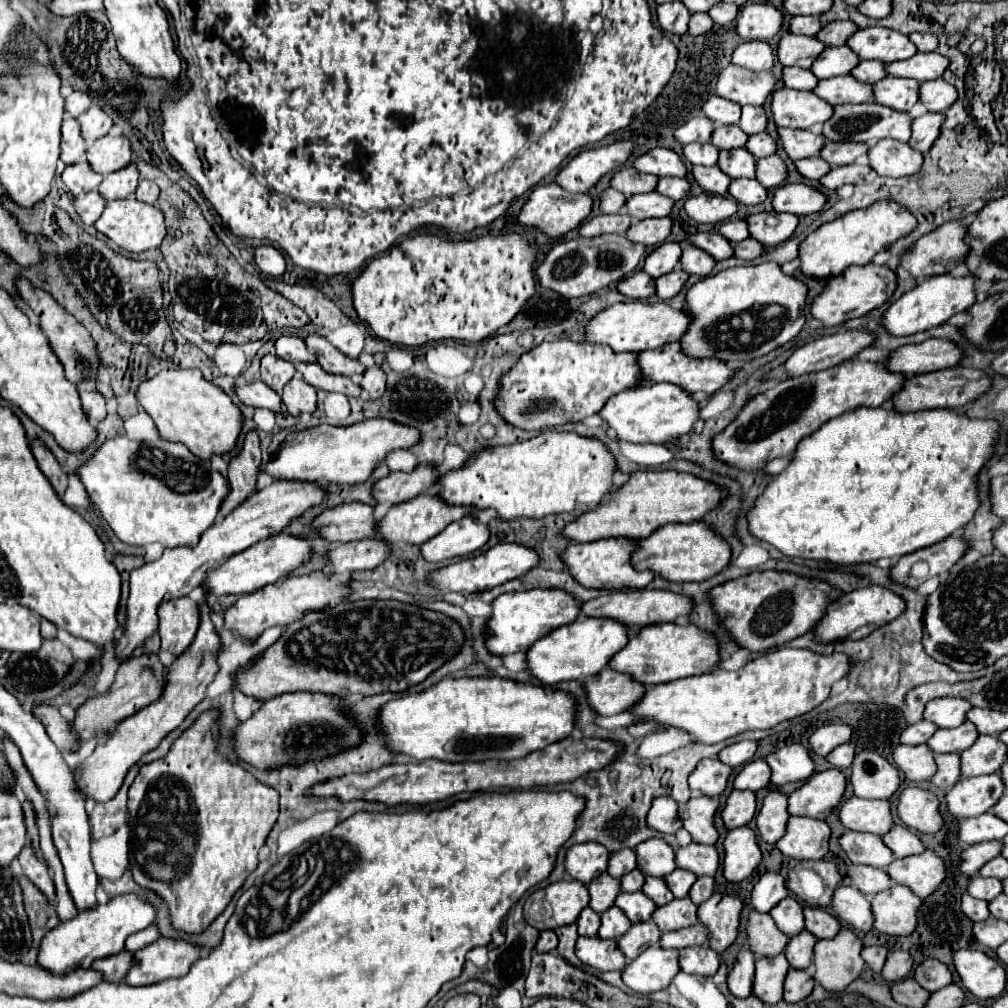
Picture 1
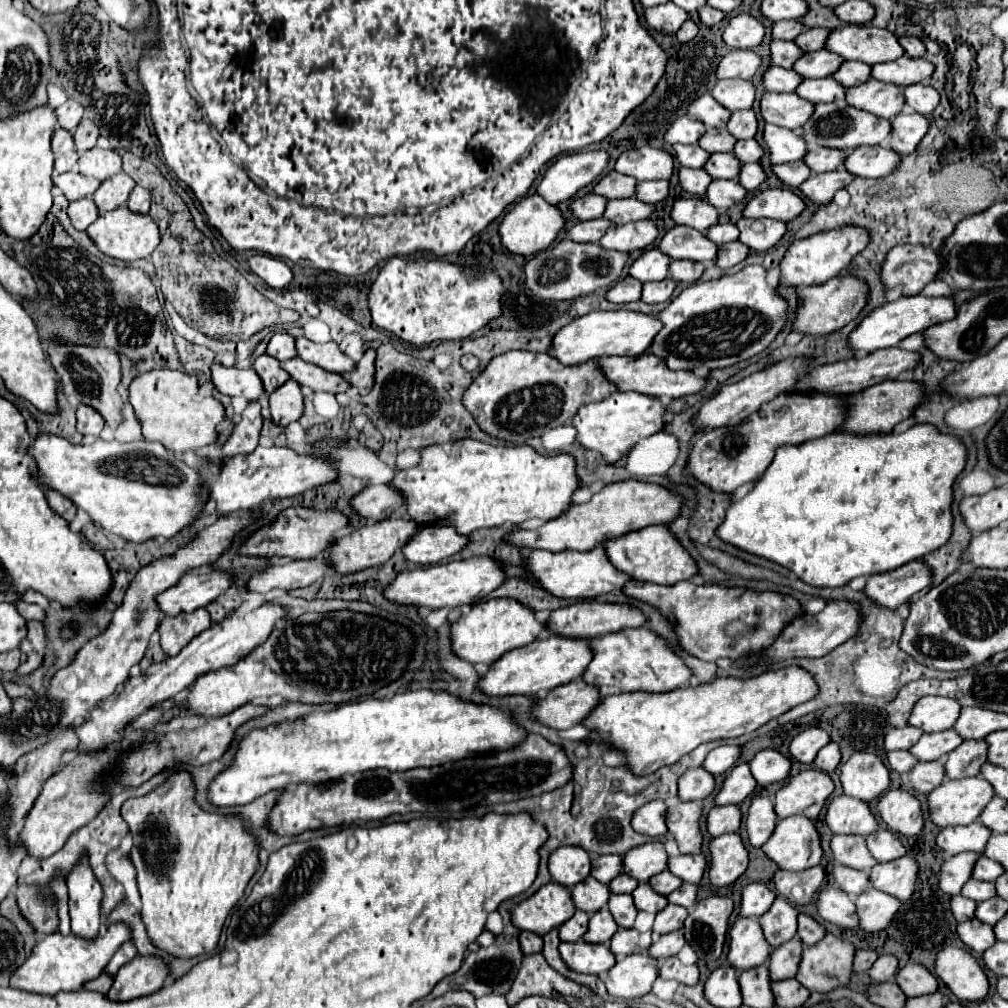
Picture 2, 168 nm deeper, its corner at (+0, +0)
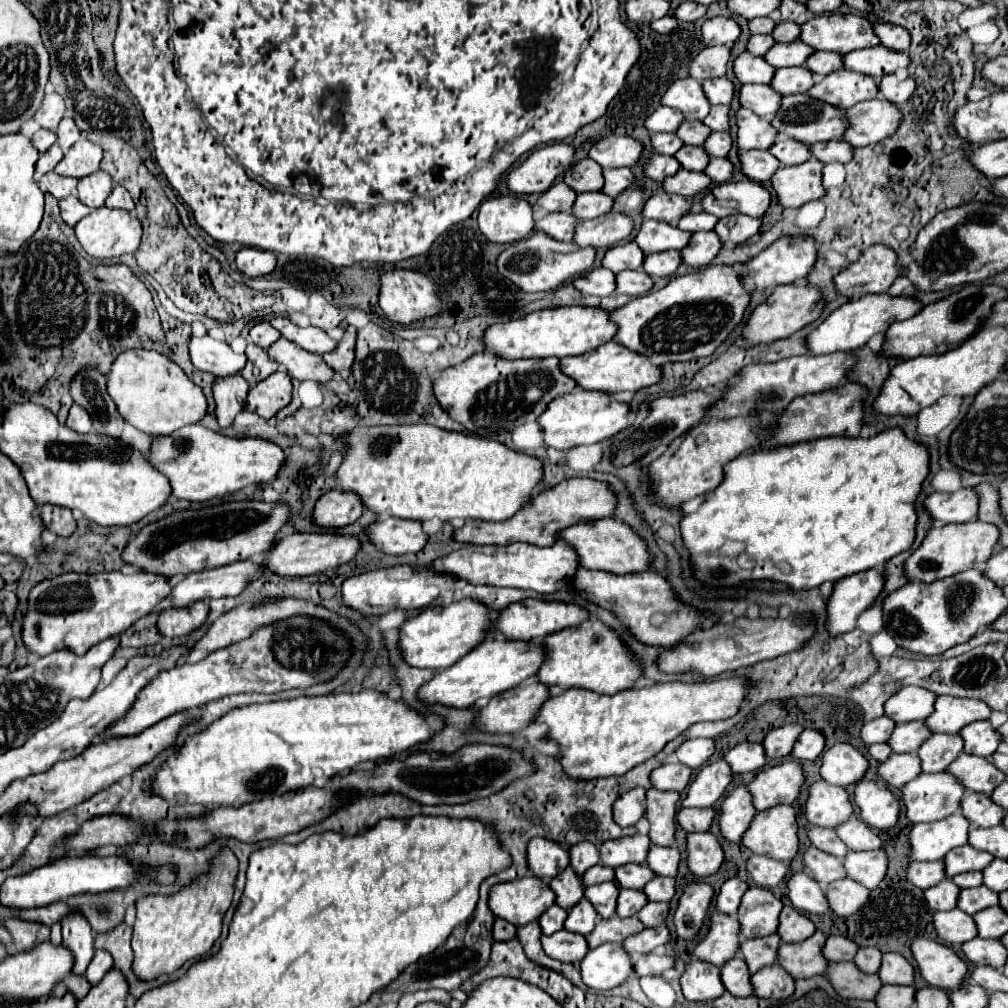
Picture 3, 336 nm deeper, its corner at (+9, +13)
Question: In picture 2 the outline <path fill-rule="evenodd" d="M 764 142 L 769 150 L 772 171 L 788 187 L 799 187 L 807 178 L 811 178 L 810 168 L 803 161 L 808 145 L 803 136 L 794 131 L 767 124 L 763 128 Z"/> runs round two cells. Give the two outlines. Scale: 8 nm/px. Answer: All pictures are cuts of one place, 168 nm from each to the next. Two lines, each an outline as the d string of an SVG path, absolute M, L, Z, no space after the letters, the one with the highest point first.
M767 124L763 128L764 142L769 150L769 159L772 165L797 162L803 160L808 152L808 145L803 136L798 136L794 131Z
M803 160L771 166L775 176L788 187L799 187L807 178L811 178L810 168Z

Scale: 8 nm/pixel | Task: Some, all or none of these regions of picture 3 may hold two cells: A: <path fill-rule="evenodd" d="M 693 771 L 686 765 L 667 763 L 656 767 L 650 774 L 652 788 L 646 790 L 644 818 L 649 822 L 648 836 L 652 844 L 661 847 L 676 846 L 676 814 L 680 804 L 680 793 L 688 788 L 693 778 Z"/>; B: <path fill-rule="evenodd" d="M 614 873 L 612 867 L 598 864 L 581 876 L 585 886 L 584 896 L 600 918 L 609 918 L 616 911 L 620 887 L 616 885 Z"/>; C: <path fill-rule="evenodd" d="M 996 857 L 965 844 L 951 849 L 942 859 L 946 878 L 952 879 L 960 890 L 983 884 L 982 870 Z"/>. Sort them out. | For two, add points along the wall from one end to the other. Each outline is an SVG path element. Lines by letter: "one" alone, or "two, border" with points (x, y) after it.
A: two, border (652, 788), (675, 790), (679, 793)
B: two, border (614, 881), (598, 882), (585, 888)
C: two, border (981, 871), (977, 869), (968, 870), (958, 873), (952, 879)

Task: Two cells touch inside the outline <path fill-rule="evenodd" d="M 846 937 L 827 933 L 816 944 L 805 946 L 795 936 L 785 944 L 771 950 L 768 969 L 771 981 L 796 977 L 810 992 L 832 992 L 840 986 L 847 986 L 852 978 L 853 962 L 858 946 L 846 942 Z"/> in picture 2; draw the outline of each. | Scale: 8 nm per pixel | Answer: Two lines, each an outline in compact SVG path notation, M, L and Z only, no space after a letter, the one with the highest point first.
M827 933L816 944L805 946L796 979L810 992L832 992L840 986L847 986L852 978L853 962L858 946L846 942L846 937Z
M795 936L785 944L771 950L768 969L771 981L787 980L796 977L799 963L802 961L802 951L805 945Z

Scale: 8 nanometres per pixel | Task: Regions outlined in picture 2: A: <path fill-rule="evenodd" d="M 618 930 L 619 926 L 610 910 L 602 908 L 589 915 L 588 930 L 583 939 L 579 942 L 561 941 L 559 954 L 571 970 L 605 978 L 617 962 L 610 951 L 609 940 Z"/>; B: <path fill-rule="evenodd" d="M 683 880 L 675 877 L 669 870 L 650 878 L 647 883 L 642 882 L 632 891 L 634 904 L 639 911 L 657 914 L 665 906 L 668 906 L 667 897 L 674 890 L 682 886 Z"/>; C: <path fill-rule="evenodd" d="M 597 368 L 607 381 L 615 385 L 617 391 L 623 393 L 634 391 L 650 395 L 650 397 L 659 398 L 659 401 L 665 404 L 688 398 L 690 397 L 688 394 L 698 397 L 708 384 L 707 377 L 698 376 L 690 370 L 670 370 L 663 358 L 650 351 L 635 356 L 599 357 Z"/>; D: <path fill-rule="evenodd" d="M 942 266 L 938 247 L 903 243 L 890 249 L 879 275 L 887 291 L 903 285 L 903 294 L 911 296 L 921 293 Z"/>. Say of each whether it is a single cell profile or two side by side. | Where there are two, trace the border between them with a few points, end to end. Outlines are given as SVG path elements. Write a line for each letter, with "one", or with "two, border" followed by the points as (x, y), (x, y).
A: two, border (583, 938), (591, 943), (608, 943)
B: two, border (646, 884), (656, 891), (666, 897)
C: one
D: one

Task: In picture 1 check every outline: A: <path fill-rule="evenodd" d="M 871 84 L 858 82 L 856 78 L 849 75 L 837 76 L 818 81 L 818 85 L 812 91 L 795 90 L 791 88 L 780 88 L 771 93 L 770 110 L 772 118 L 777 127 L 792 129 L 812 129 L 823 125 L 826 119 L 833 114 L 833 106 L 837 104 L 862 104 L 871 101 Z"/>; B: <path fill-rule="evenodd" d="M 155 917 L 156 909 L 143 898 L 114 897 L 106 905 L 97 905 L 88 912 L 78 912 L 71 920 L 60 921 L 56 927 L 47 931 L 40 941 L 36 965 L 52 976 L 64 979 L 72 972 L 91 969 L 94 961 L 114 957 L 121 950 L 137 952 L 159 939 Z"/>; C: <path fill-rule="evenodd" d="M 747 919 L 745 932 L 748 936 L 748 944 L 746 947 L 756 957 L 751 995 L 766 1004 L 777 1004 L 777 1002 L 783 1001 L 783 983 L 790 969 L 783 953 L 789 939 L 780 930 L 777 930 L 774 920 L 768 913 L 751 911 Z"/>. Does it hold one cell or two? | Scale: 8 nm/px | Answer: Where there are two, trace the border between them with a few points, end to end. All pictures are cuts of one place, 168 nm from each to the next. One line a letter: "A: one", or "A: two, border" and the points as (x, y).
A: two, border (811, 91), (822, 99), (832, 106)
B: two, border (153, 923), (132, 933), (124, 941), (123, 949)
C: two, border (783, 953), (771, 957), (758, 956), (756, 958)

